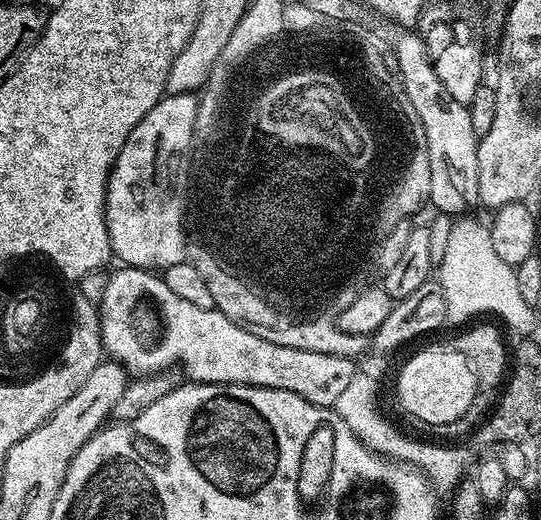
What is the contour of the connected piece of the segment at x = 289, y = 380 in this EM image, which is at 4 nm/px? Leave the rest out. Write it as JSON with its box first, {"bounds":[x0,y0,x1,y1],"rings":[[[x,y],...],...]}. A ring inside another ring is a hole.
{"bounds":[99,267,355,408],"rings":[[[118,267],[118,272],[109,272],[105,281],[103,298],[99,305],[101,313],[101,346],[110,357],[120,360],[127,372],[134,377],[150,376],[181,362],[183,372],[190,381],[198,384],[246,384],[275,390],[291,390],[299,398],[307,398],[315,406],[333,408],[339,402],[339,394],[351,383],[355,374],[354,361],[339,354],[319,354],[315,350],[295,350],[291,346],[275,346],[251,330],[243,330],[231,318],[216,308],[195,306],[179,298],[167,287],[164,275],[148,268]]]}

